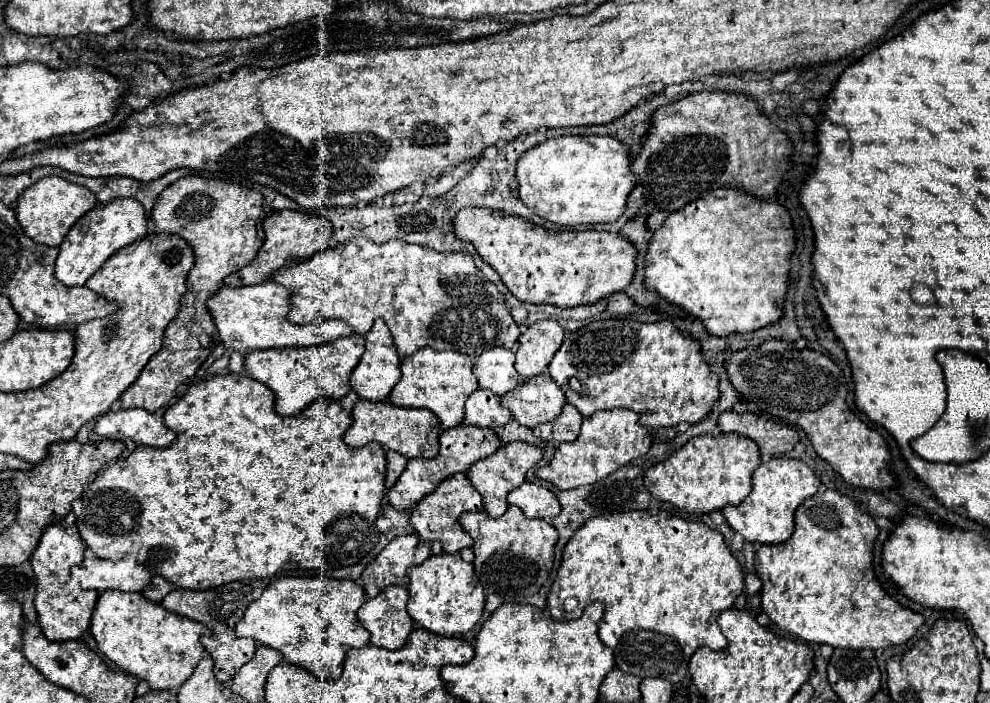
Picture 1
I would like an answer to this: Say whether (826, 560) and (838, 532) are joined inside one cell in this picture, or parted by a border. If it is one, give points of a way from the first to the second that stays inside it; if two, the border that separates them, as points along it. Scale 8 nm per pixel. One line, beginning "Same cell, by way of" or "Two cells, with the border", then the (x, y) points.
Same cell, by way of (823, 546)

